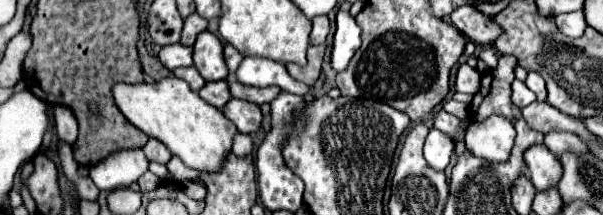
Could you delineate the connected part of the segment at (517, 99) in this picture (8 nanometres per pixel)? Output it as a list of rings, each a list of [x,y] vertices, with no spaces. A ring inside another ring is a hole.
[[[515,79],[513,81],[513,103],[517,105],[517,107],[527,107],[527,105],[531,105],[533,101],[535,101],[535,95],[531,93],[531,89],[523,83],[523,81],[519,81],[519,79]]]

